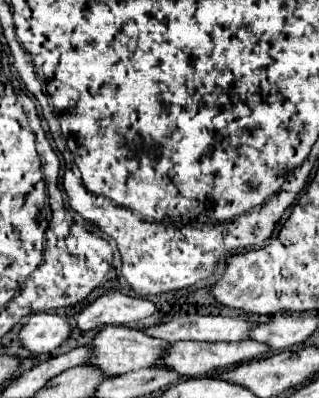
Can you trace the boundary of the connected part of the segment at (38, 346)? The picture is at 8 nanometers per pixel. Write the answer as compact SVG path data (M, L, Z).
M47 312L29 316L27 324L19 332L21 344L35 354L55 352L69 336L71 336L71 324L65 318Z

